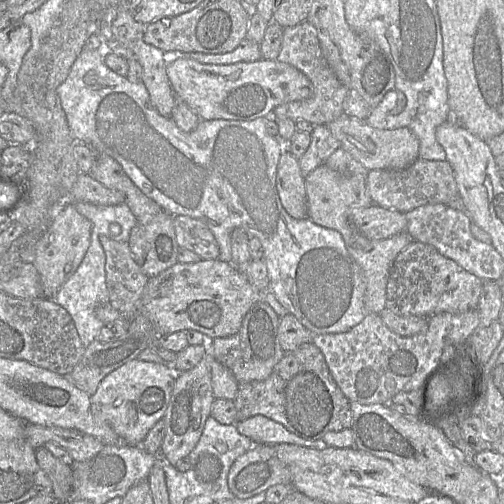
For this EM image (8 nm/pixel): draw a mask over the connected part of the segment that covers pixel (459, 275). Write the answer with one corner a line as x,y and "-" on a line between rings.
412,241
393,262
387,282
385,308
401,316
462,313
477,308
482,285
482,279
440,254
433,246

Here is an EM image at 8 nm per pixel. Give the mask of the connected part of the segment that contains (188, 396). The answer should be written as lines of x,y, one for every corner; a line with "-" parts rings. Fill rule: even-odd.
208,351
193,369
176,374
170,402
163,417
165,436
160,450
160,455
173,466
188,457
194,449
201,437
206,420
211,415
211,407
215,399
211,386
211,365
213,361
216,361
216,359

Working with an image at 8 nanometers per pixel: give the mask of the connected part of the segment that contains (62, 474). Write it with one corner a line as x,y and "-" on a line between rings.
44,447
35,450
39,467
52,483
53,497
57,501
66,501
72,488
72,470
70,466
55,458

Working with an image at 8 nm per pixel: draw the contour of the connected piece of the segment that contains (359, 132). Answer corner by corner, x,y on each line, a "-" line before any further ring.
342,114
327,124
340,146
366,169
401,170
410,166
419,158
419,141
406,127
397,129
377,129
364,120

